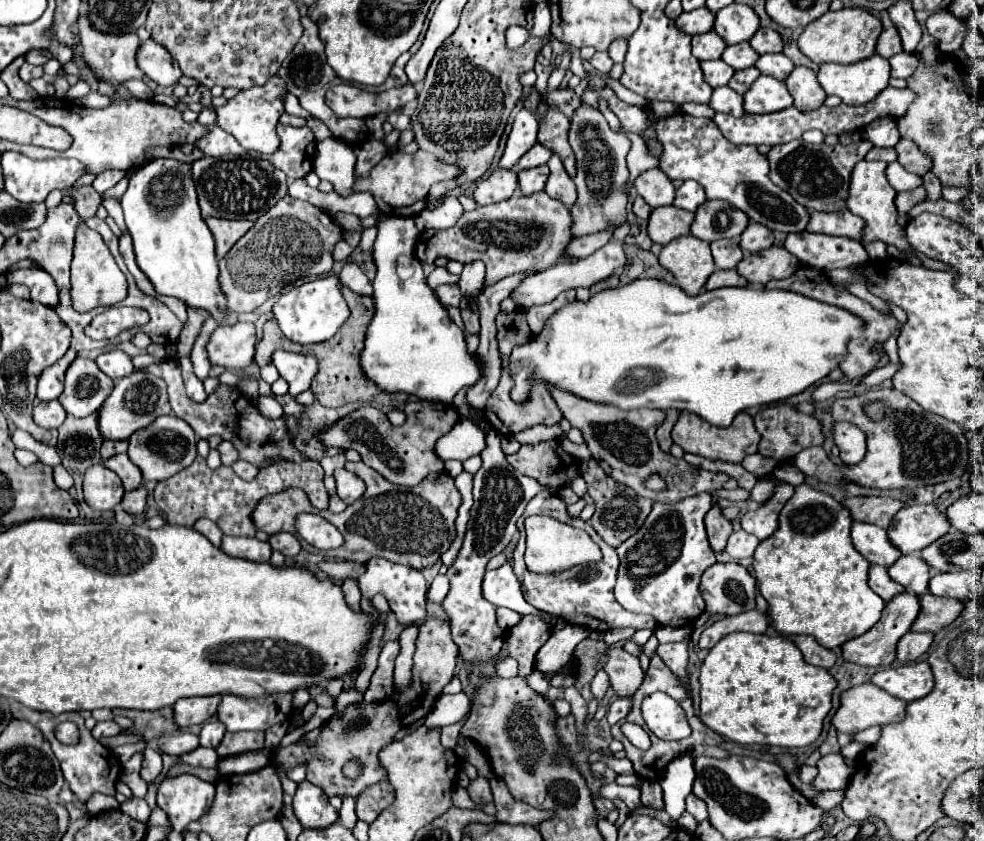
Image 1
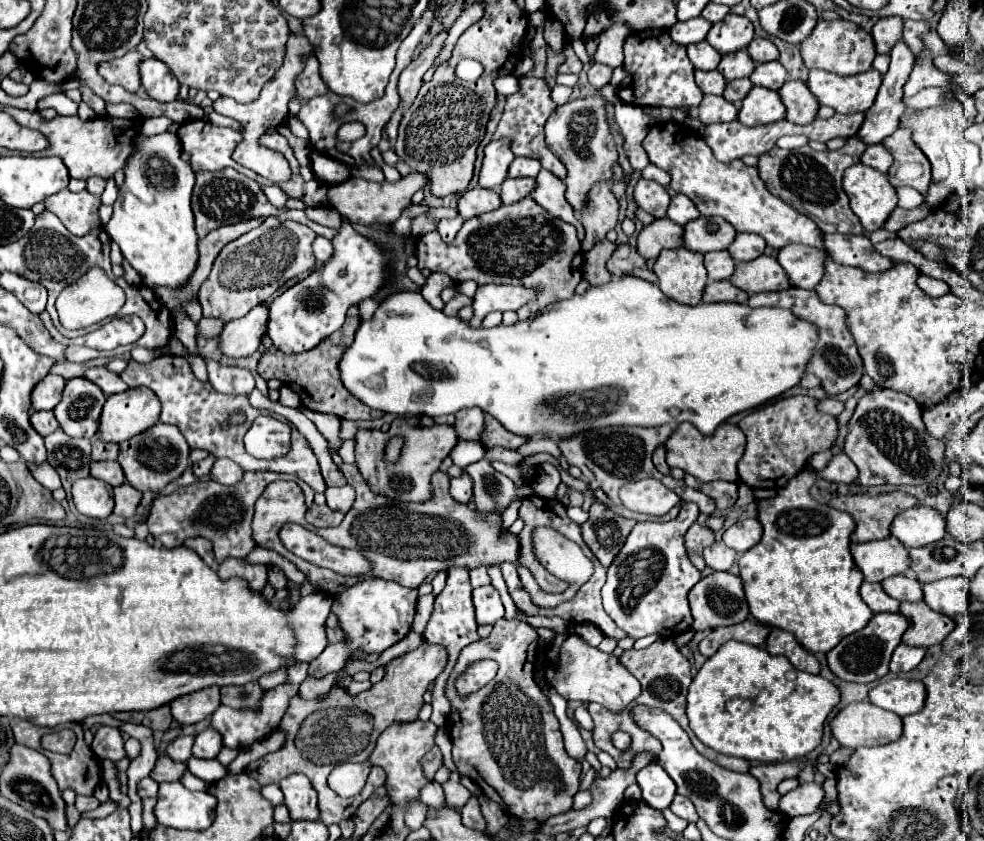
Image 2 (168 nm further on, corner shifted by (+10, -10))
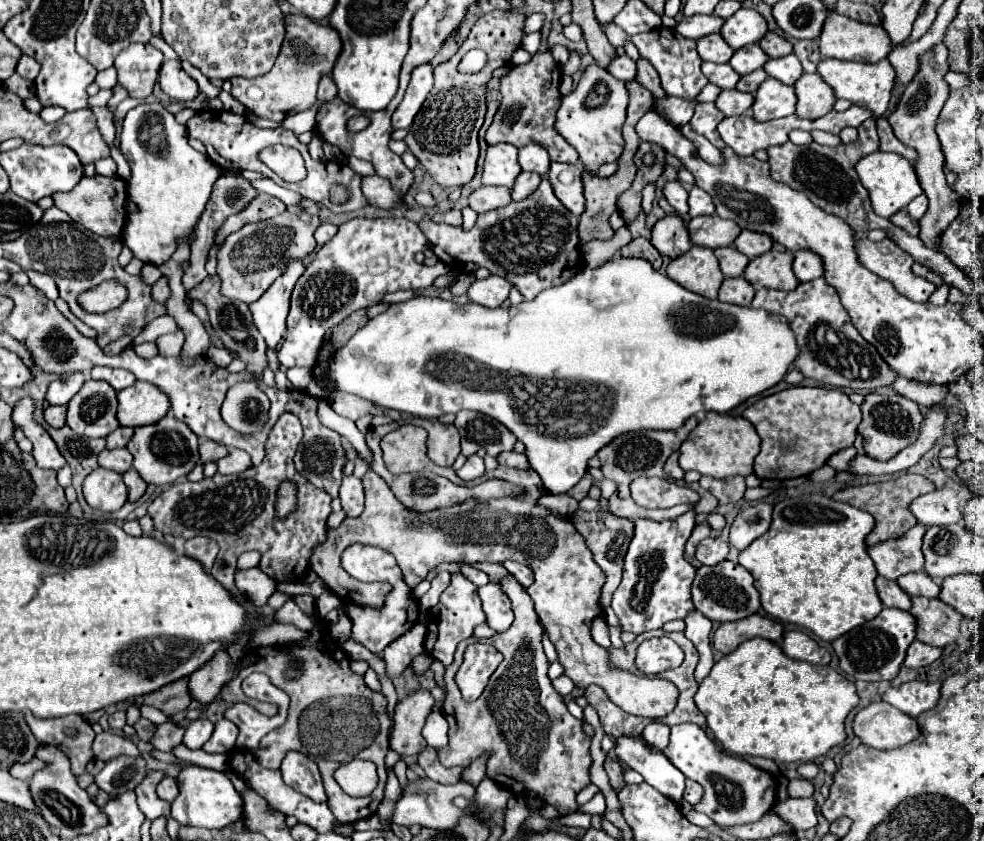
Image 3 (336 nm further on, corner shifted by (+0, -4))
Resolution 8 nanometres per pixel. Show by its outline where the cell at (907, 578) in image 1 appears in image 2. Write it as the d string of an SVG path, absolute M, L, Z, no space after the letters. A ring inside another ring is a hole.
M900 574L900 576L892 576L888 580L882 582L882 588L888 592L888 596L900 600L900 602L920 602L922 600L922 586L918 584L918 580L910 574Z

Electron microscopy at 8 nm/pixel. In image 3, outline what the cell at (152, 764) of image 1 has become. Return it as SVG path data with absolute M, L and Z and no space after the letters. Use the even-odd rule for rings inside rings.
M164 778L160 784L158 784L158 796L166 802L172 802L176 796L178 796L178 786L176 786L176 778Z

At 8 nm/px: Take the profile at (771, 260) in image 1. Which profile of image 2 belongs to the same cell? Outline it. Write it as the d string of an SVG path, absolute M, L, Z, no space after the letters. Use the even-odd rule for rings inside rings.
M764 254L760 258L754 258L752 262L736 264L736 272L732 274L730 282L748 294L790 288L788 276L778 260Z

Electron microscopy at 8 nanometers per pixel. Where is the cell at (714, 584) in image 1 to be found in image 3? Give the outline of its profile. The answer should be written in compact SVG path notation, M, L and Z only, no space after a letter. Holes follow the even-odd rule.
M724 560L722 564L716 566L698 568L692 584L692 600L698 612L702 612L708 620L718 620L718 622L742 620L748 618L750 614L756 614L760 608L760 594L754 588L752 574L740 564L734 564L730 560Z

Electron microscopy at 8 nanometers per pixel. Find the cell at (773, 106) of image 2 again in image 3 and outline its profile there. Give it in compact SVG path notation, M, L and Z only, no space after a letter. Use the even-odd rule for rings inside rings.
M766 78L754 96L752 114L758 122L766 122L766 120L784 118L784 116L794 114L796 110L794 106L796 106L794 88L774 78Z

